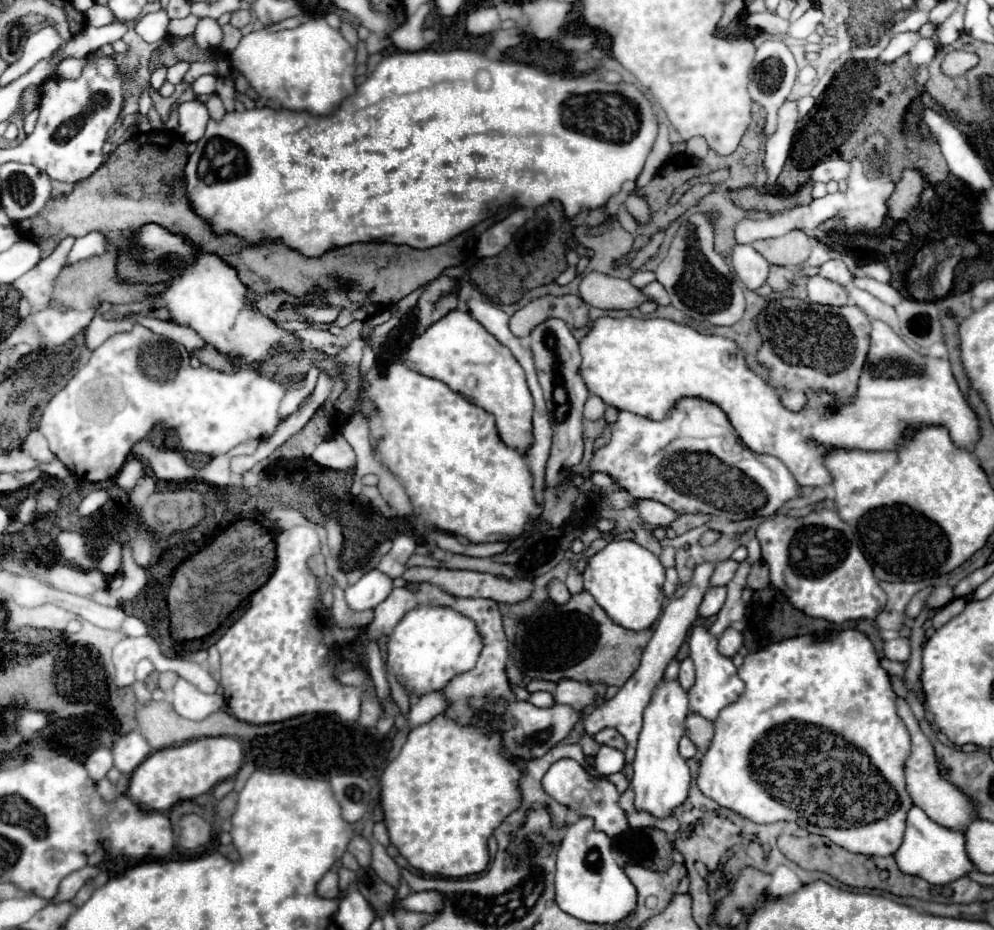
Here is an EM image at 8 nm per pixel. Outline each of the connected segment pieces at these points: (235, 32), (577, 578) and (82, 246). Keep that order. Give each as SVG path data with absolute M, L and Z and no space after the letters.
M224 25L222 27L222 31L224 31L224 41L222 41L222 51L234 51L236 49L236 45L238 45L238 41L242 39L242 33L240 33L240 29L236 29L236 27L232 27L232 25Z
M572 565L566 577L566 587L570 593L580 593L582 591L582 575L578 573L578 569Z
M88 233L86 237L76 239L70 257L68 257L68 265L78 263L86 257L94 257L94 255L102 255L106 251L106 239L102 237L102 233Z

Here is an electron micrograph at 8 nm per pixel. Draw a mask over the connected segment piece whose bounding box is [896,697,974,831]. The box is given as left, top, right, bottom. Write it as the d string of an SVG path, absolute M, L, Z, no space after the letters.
M898 697L896 699L896 709L898 709L898 717L904 721L910 737L912 737L912 751L904 763L904 775L906 775L906 791L912 799L914 805L918 805L920 809L926 811L926 815L934 821L938 821L940 825L946 825L950 829L956 829L958 825L962 827L962 831L966 829L966 825L974 819L974 809L970 809L970 801L966 801L966 797L962 797L962 793L958 793L958 789L954 789L954 785L946 785L946 781L942 781L942 777L938 777L938 767L934 765L934 747L930 745L928 737L920 731L918 721L914 719L906 699Z

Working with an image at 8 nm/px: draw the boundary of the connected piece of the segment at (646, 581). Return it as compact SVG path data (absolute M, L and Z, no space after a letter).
M630 539L608 541L604 549L588 559L584 569L584 589L598 601L608 617L634 631L648 629L662 611L664 567L654 553Z

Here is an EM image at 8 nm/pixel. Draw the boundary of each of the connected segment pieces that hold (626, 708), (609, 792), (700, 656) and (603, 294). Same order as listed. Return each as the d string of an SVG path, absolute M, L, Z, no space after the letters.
M704 561L694 569L694 575L692 575L692 581L690 581L686 593L682 597L674 597L668 603L668 607L662 611L662 615L658 619L658 625L652 633L652 639L648 641L648 645L642 653L642 661L640 661L638 669L634 671L634 675L620 687L620 691L612 699L606 699L604 703L596 705L590 715L582 717L586 733L598 733L606 727L614 727L614 729L620 731L624 735L626 743L628 743L628 749L626 749L626 761L628 763L634 761L634 749L636 749L636 741L638 741L638 735L640 735L640 729L642 729L642 709L646 709L646 705L650 701L650 693L654 691L654 685L662 679L664 669L676 657L680 645L684 643L684 639L690 631L690 627L696 623L698 607L704 599L704 593L710 587L710 577L712 577L714 569L716 569L716 563L710 563L710 561Z
M560 759L556 761L542 779L542 789L558 803L566 805L570 811L582 817L592 817L596 821L596 829L606 833L608 837L616 837L618 833L628 829L628 821L624 811L618 805L620 793L606 777L592 777L578 761L574 759Z
M696 625L692 629L688 645L690 645L690 659L694 661L694 667L696 667L696 683L688 691L690 713L700 713L702 717L714 721L726 705L734 703L740 697L744 683L738 677L738 671L732 659L718 653L718 637L714 637L706 625Z
M598 271L582 275L578 291L588 305L598 309L636 309L644 301L650 301L630 281L610 277Z

